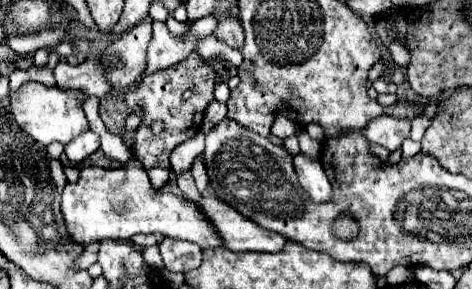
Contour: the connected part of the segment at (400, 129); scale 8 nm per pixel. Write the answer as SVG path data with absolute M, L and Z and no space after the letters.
M379 115L377 119L371 119L371 123L367 123L367 127L363 127L359 131L347 129L341 133L343 135L357 133L357 135L363 135L365 139L369 139L371 143L377 143L389 151L395 151L409 137L409 131L411 131L409 119L395 119L391 115Z

